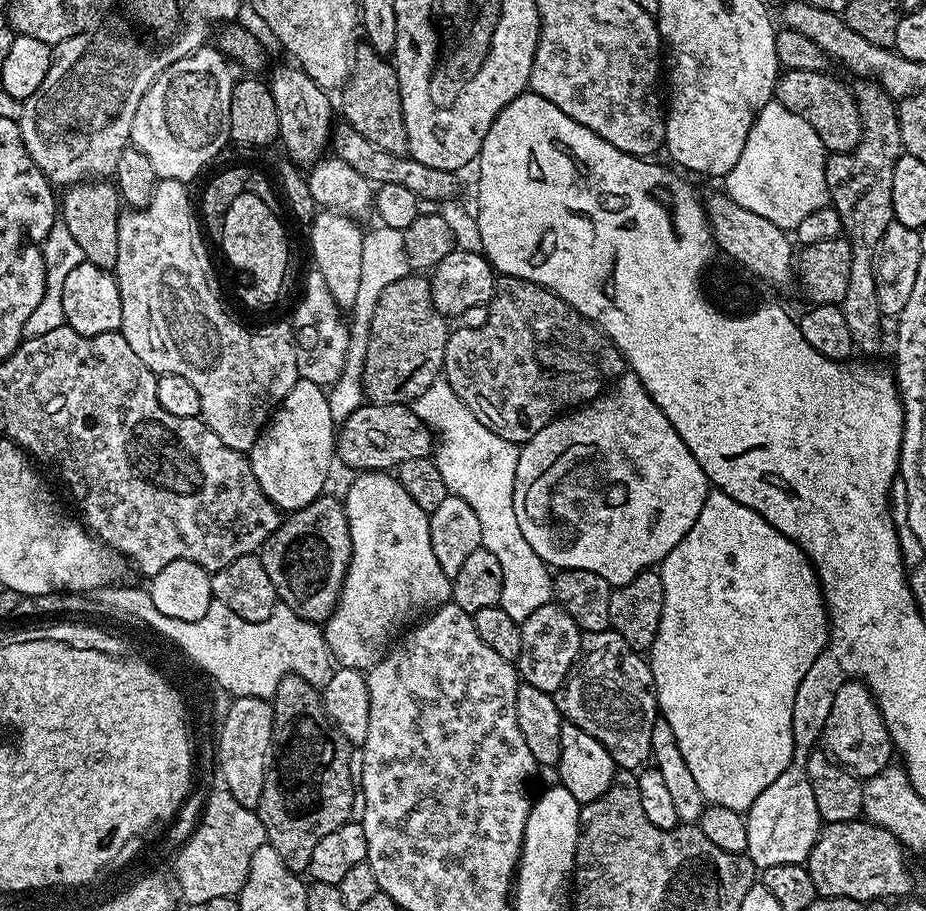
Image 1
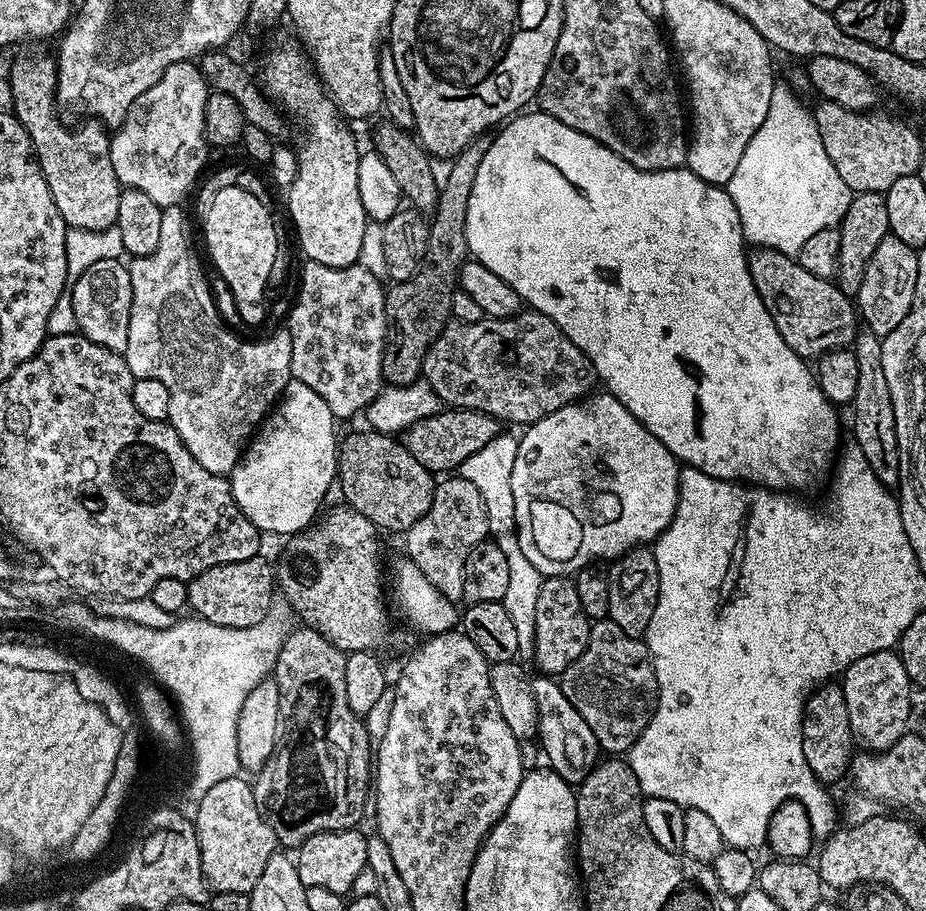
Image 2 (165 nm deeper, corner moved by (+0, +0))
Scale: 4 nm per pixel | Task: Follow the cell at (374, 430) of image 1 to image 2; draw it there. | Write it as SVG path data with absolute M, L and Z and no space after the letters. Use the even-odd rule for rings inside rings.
M449 407L448 412L437 410L431 414L423 415L422 418L413 422L405 431L404 443L422 466L433 474L455 473L470 458L470 454L478 454L486 442L501 435L501 421L495 420L485 412L475 412L472 408Z

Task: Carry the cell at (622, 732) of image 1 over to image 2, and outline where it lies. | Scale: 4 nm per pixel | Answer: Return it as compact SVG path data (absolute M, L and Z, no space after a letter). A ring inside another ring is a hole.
M607 618L592 624L586 650L582 650L582 654L578 654L574 662L570 662L570 666L560 673L558 679L562 694L566 694L566 698L570 698L570 706L574 706L574 710L578 710L582 718L586 718L586 726L594 730L594 738L608 754L627 753L632 743L642 734L642 730L646 730L656 709L656 699L660 697L647 643L639 636L626 634L613 620Z

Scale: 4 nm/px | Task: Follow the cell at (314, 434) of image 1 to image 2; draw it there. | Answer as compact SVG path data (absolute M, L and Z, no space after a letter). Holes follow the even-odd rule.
M289 380L284 387L284 395L276 401L274 407L264 417L251 440L248 441L240 461L232 467L230 483L234 502L244 511L244 516L261 533L273 532L279 538L287 538L303 532L317 519L324 495L332 481L337 479L336 457L338 455L338 435L336 436L337 417L333 416L330 406L306 386L306 382Z

